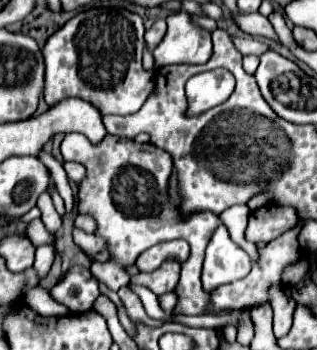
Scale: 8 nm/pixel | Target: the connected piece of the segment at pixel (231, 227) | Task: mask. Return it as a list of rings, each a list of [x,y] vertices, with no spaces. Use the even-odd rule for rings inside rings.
[[[232,205],[232,207],[228,207],[226,211],[220,213],[220,219],[226,225],[230,237],[234,237],[234,241],[240,247],[244,247],[244,251],[248,251],[252,259],[256,259],[256,245],[252,241],[248,241],[246,235],[244,235],[246,233],[248,215],[250,215],[248,205]]]

